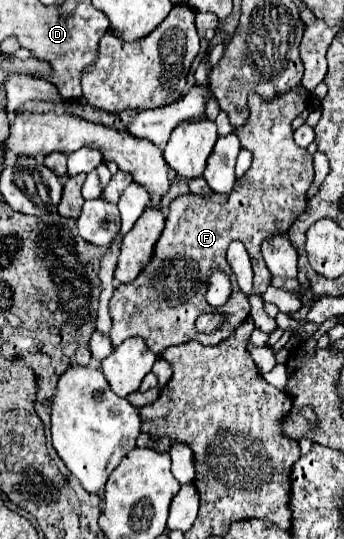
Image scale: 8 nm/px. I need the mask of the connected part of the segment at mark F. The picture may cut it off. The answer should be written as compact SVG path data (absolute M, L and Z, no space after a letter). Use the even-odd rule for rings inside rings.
M295 86L293 90L271 100L265 100L255 92L249 94L249 118L241 128L235 130L235 134L241 140L241 148L253 152L251 168L241 178L237 178L231 196L185 194L171 202L163 234L157 240L153 252L153 260L137 280L133 280L131 284L119 284L109 302L109 314L113 320L109 338L113 348L117 348L131 336L143 338L151 352L155 352L157 356L159 352L163 352L163 348L189 340L199 340L205 346L215 346L231 336L231 330L235 330L243 320L247 320L251 306L247 296L237 286L225 252L231 240L243 242L253 260L253 292L263 294L269 288L271 272L263 264L259 244L279 230L281 234L285 234L297 220L297 216L305 212L309 200L307 192L315 176L311 154L295 144L291 130L291 120L301 114L307 104L309 92L303 86ZM211 268L227 272L233 284L231 300L223 308L213 308L203 300L203 292L207 290L207 272L211 272ZM213 310L219 310L227 318L233 318L233 326L219 326L211 334L197 332L197 316Z

